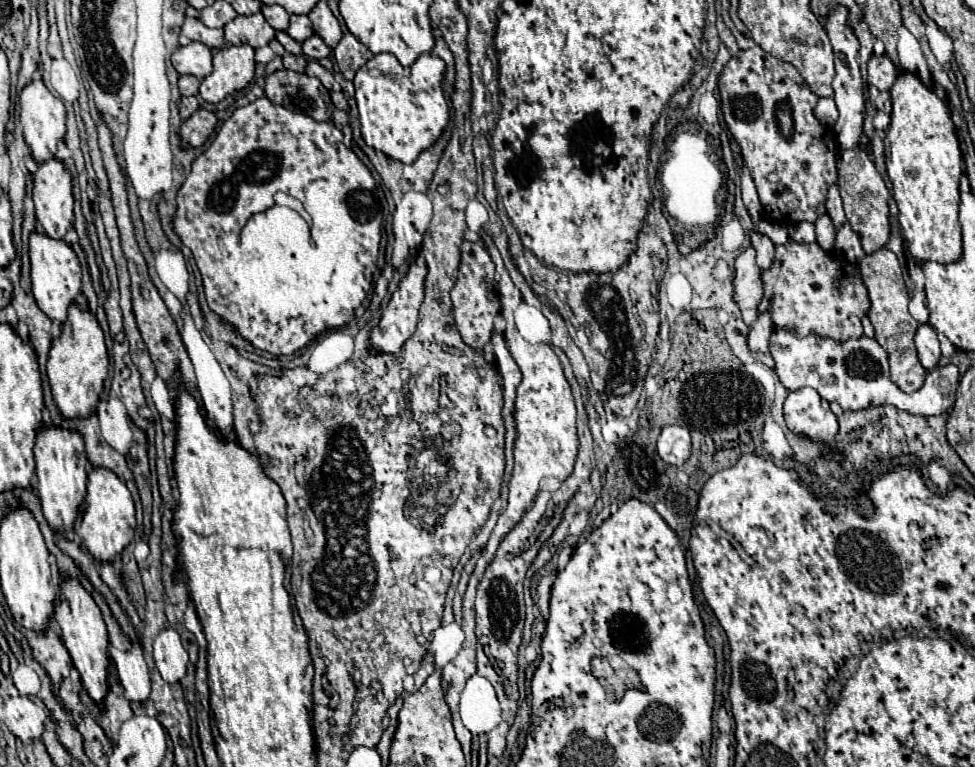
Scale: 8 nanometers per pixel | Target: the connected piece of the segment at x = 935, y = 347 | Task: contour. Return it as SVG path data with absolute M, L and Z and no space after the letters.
M921 324L915 334L915 348L919 354L921 366L931 372L937 368L937 362L941 358L941 348L939 348L939 338L937 332L929 324Z

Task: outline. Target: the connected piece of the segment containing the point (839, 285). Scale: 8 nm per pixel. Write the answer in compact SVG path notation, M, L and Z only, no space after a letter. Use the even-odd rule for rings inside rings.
M791 240L785 246L775 246L773 266L761 272L761 282L763 282L763 298L757 306L757 310L759 310L759 314L769 312L771 324L775 328L791 330L799 338L817 334L817 336L829 336L837 342L847 342L851 338L863 336L861 320L867 316L867 312L871 308L869 292L865 288L859 266L853 262L847 262L837 252L825 252L817 242L799 244L799 242Z

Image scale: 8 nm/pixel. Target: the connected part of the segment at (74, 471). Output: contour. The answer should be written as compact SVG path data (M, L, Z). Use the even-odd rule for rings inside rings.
M43 424L35 438L35 474L37 474L37 492L41 498L43 514L53 530L73 528L77 508L81 498L85 496L85 482L87 482L87 456L85 456L85 442L83 434L77 430L61 428L55 424Z

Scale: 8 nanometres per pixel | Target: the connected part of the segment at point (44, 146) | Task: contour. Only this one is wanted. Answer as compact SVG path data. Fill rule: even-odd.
M31 80L19 96L19 106L21 106L21 126L23 126L25 142L31 148L31 154L35 156L37 162L53 158L57 152L57 142L63 140L63 136L65 136L65 106L63 106L63 102L47 90L43 80Z

